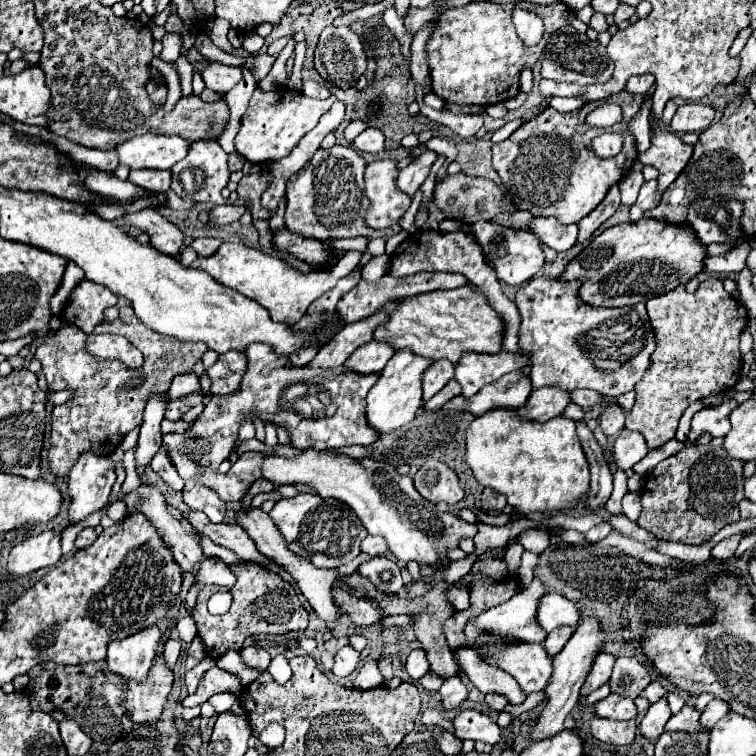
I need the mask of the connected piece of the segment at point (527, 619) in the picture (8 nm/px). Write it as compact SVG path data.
M534 577L534 581L530 583L528 589L524 589L522 593L516 593L512 599L500 603L498 607L492 607L492 609L484 611L484 615L480 615L472 623L468 623L468 627L466 627L468 639L478 639L480 635L494 633L494 635L512 635L520 641L528 639L528 643L542 643L546 639L546 631L536 621L536 609L538 609L540 599L546 593L548 593L548 589L544 587L544 583L538 577Z

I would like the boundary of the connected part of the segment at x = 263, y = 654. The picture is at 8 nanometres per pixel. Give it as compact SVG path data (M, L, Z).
M244 647L240 651L240 655L242 655L242 661L246 665L250 665L250 667L254 667L258 671L264 671L268 667L268 663L270 663L268 651L266 649L260 649L260 647Z

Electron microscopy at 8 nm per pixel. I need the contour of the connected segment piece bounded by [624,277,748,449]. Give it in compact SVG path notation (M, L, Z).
M710 277L708 281L704 281L696 293L688 293L684 287L676 287L674 291L666 295L650 299L646 307L648 307L650 323L652 323L652 329L660 347L656 347L656 351L652 353L652 367L646 371L644 379L634 389L636 403L624 427L644 433L648 447L656 449L676 435L678 421L690 403L694 403L700 397L728 391L738 383L740 379L738 371L742 367L738 337L742 329L748 325L748 313L738 299L730 297L730 293L722 285L722 279L718 277Z

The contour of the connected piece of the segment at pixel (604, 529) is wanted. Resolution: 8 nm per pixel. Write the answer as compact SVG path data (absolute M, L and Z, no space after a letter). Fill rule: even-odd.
M600 523L600 525L592 527L592 529L584 535L584 539L586 539L588 543L598 543L598 541L602 541L610 531L612 531L612 527L610 527L608 523Z

